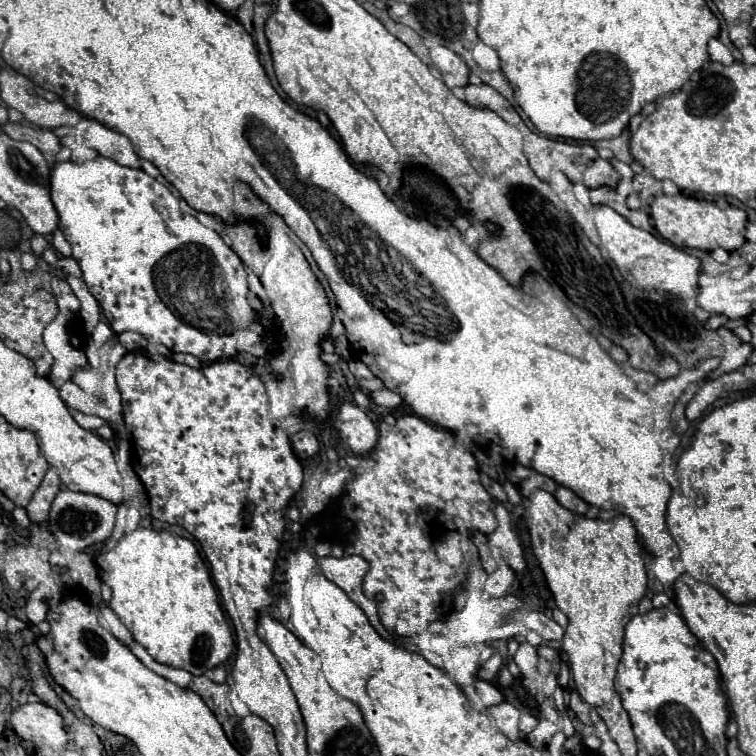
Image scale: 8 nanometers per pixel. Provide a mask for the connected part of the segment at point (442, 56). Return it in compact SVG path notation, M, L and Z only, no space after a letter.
M432 47L430 49L430 59L432 65L440 71L442 81L452 89L452 87L466 87L470 79L470 67L464 63L460 55L450 51L448 47Z

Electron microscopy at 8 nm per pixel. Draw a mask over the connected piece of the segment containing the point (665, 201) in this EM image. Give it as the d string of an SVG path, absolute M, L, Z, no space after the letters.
M678 193L678 195L658 195L652 205L652 219L660 235L674 243L676 247L688 247L688 249L706 249L712 251L716 247L722 247L726 251L738 249L744 245L744 229L746 229L746 211L738 207L726 207L720 209L718 205L702 199L694 199L690 195Z

